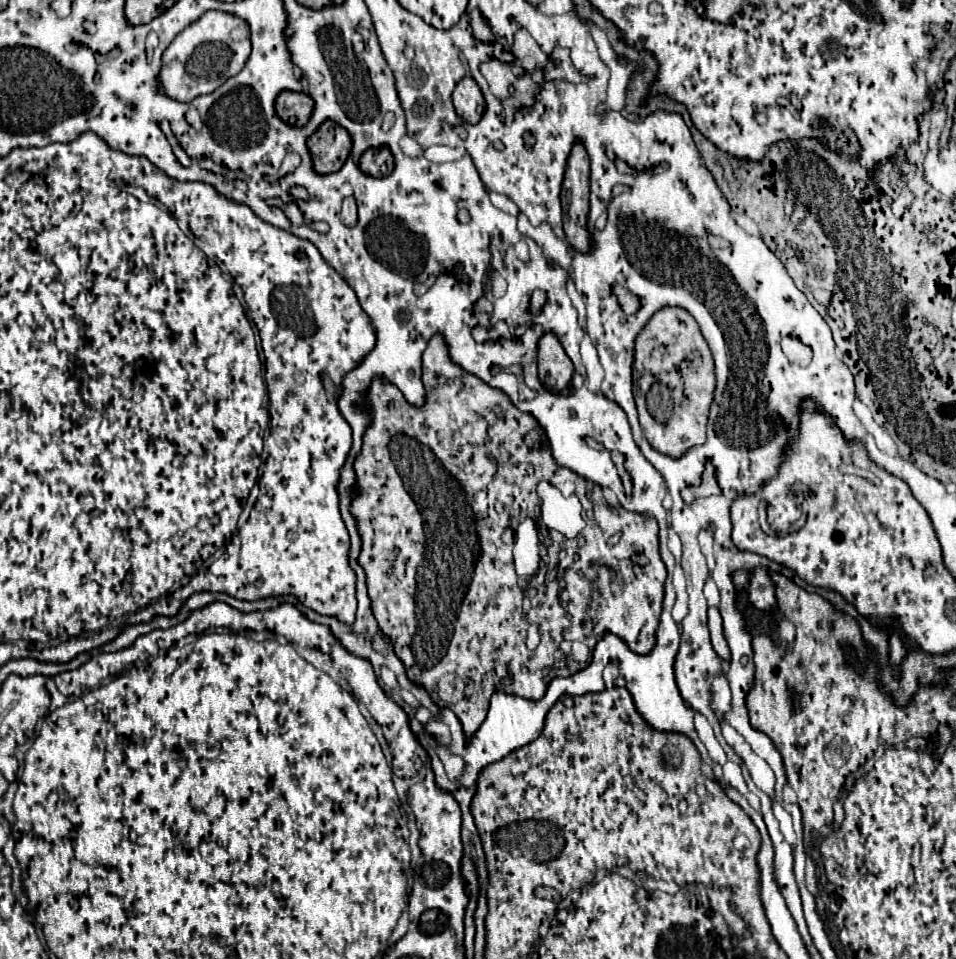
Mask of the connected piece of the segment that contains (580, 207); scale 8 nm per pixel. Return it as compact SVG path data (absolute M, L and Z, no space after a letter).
M577 138L567 158L565 178L561 186L563 228L573 250L589 250L587 210L589 210L589 158L583 142Z

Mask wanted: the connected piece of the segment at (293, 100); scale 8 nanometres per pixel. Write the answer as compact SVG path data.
M283 90L275 100L275 110L277 110L279 118L297 128L301 128L309 122L313 108L315 108L315 102L305 92Z

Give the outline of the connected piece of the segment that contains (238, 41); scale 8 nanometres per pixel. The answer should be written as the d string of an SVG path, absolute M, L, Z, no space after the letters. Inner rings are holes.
M209 10L199 20L195 20L191 26L187 26L181 34L177 34L177 38L169 44L169 48L163 54L163 70L161 70L163 92L173 100L191 102L197 96L211 94L221 84L225 84L231 76L239 74L251 54L251 44L245 38L247 34L237 34L241 24L245 22L235 14L221 12L221 10Z

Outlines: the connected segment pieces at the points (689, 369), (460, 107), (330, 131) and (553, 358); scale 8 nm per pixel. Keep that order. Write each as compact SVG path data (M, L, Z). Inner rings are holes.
M665 306L657 310L635 338L633 360L633 396L639 410L639 422L649 444L673 458L679 458L687 448L695 444L703 444L707 414L713 400L715 374L711 350L701 336L695 318L679 306ZM655 386L661 386L661 390L655 390ZM655 396L657 400L651 400ZM659 414L669 416L661 418Z
M465 76L453 90L453 104L457 114L469 122L469 124L477 124L483 116L485 110L485 98L481 94L481 88L477 86L477 82L471 76Z
M325 120L309 138L309 152L313 158L315 172L319 174L337 172L345 164L351 152L351 144L353 140L343 126L339 126L333 120Z
M547 332L541 336L537 344L537 360L539 360L539 378L545 384L545 388L553 392L563 392L571 384L573 362L565 354L555 334Z

